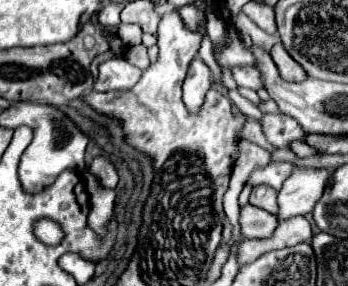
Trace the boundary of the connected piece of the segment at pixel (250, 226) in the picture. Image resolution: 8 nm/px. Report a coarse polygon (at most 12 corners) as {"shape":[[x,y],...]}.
{"shape":[[245,205],[239,225],[247,239],[267,239],[279,219]]}

